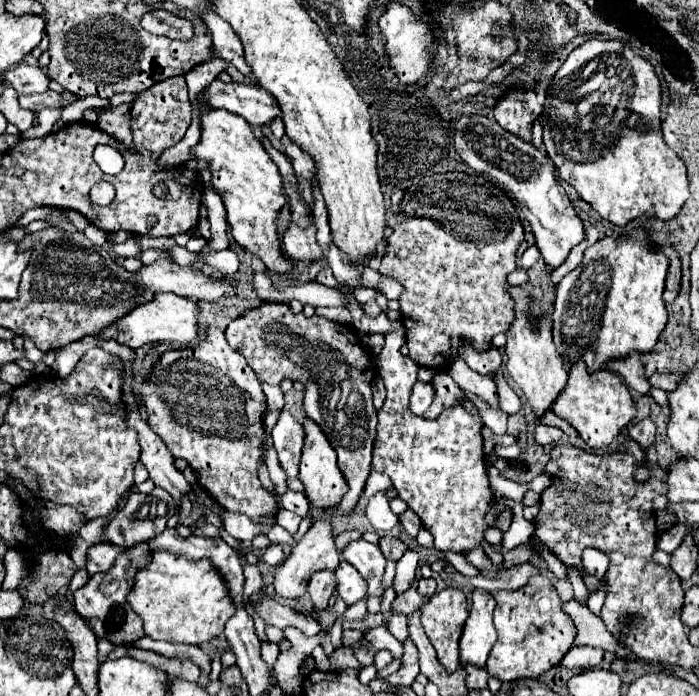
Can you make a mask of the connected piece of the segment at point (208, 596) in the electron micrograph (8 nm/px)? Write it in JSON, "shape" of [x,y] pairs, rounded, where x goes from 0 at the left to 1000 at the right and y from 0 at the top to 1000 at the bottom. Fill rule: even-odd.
{"shape":[[[219,793],[213,813],[196,819],[182,868],[207,894],[210,914],[262,925],[290,925],[313,914],[336,879],[322,839],[299,805],[273,807],[245,793]]]}

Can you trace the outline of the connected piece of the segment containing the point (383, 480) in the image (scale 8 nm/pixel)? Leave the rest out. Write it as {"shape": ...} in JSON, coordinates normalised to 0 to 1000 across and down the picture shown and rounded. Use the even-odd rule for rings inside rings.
{"shape":[[[531,675],[531,681],[525,690],[525,695],[519,711],[524,716],[529,716],[542,705],[551,705],[561,700],[559,690],[552,681]]]}

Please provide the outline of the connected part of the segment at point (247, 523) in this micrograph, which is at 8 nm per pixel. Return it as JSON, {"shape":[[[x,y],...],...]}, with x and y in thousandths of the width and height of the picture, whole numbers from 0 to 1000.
{"shape":[[[333,736],[319,739],[319,753],[325,767],[342,776],[362,776],[368,767],[385,767],[393,756],[393,753],[365,753],[351,739],[333,739]]]}

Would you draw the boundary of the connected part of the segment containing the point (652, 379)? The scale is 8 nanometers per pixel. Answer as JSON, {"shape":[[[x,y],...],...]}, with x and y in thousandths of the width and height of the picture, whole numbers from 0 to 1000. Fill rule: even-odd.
{"shape":[[[934,537],[934,540],[928,540],[928,550],[933,556],[940,556],[953,563],[963,562],[971,546],[974,543],[969,537]]]}

